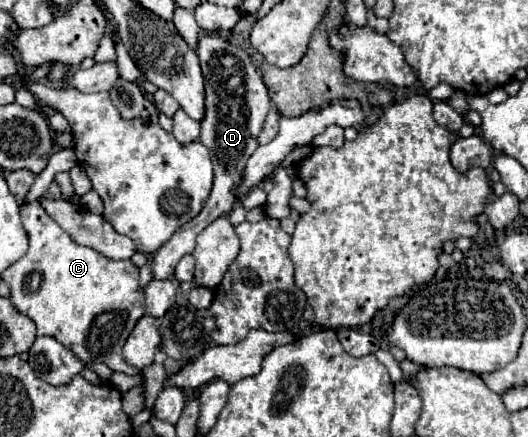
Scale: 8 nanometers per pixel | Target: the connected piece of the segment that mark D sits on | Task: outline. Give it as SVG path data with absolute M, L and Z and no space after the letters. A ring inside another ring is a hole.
M203 34L197 46L197 56L203 68L203 78L205 78L205 118L201 122L201 136L199 140L207 146L209 154L211 154L211 162L215 168L215 182L213 182L213 190L211 196L205 204L205 208L187 224L183 224L173 236L171 240L155 252L149 268L153 272L155 280L165 280L171 278L175 272L177 262L185 256L191 254L195 248L195 238L199 236L199 232L209 226L215 218L225 216L233 210L235 204L235 196L233 196L233 186L241 180L243 176L243 168L247 158L255 152L257 144L257 134L263 128L265 116L271 108L271 98L267 94L267 88L263 84L263 78L259 76L257 68L253 66L251 56L233 46L231 42L227 42L221 36L215 34Z

